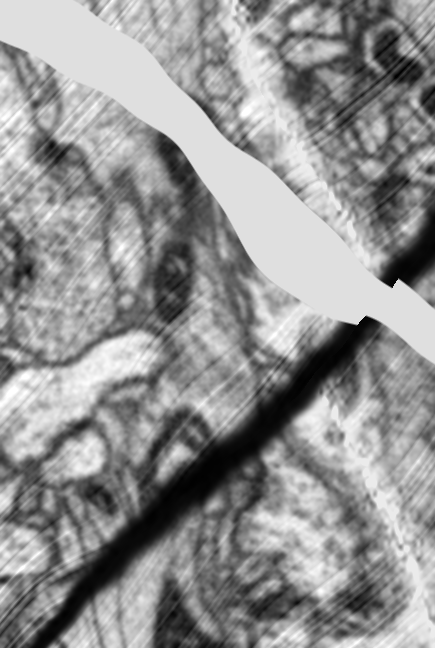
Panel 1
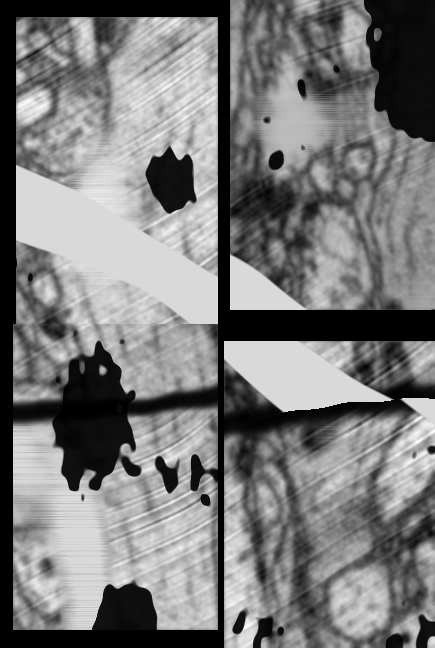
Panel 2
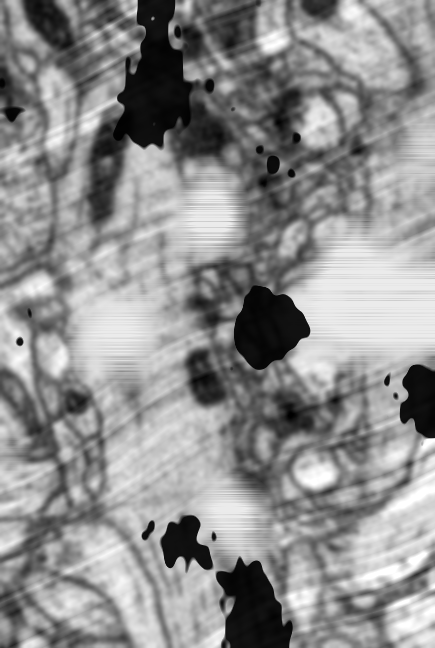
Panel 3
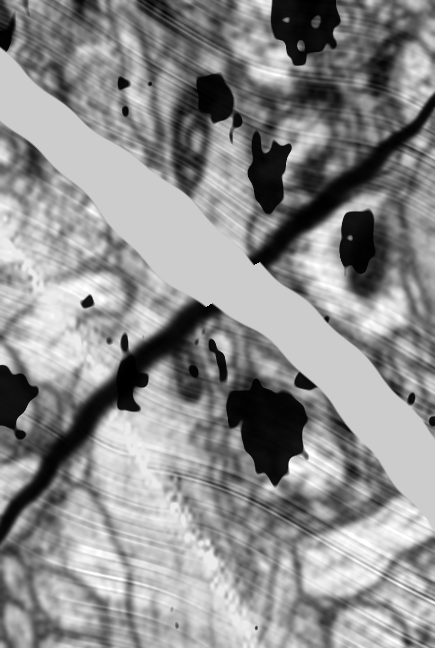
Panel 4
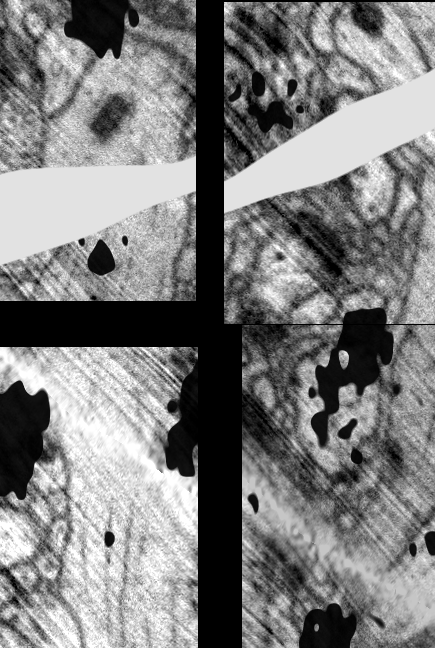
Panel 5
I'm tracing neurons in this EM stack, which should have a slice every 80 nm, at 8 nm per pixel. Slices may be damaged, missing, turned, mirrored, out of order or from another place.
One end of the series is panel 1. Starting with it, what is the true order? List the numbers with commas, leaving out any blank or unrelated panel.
1, 4, 3, 5, 2

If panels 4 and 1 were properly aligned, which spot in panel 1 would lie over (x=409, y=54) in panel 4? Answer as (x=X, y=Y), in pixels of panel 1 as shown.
(x=417, y=195)

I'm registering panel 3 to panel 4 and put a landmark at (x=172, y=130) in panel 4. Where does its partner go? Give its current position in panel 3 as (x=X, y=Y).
(x=86, y=178)

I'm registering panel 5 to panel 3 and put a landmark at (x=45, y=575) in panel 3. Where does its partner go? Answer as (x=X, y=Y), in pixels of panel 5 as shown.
(x=8, y=636)

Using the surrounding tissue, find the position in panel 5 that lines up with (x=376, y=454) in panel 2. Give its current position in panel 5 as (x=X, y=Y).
(x=398, y=555)

